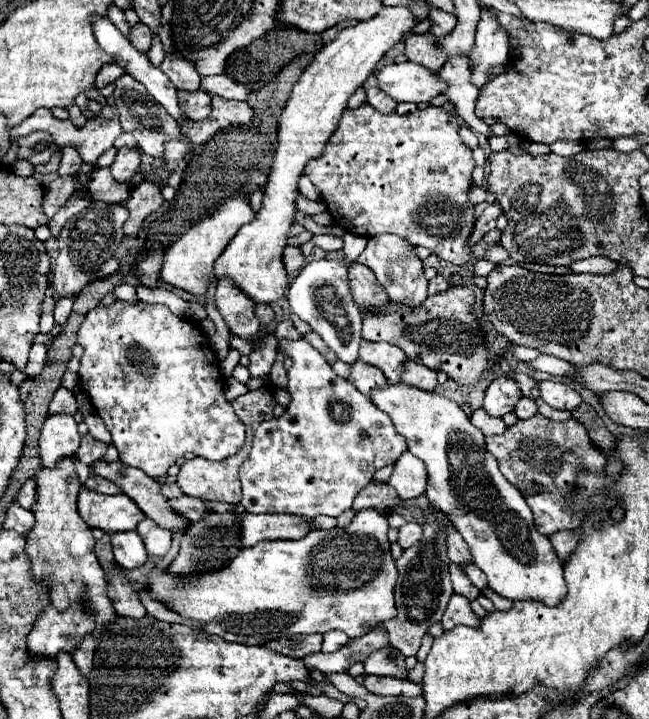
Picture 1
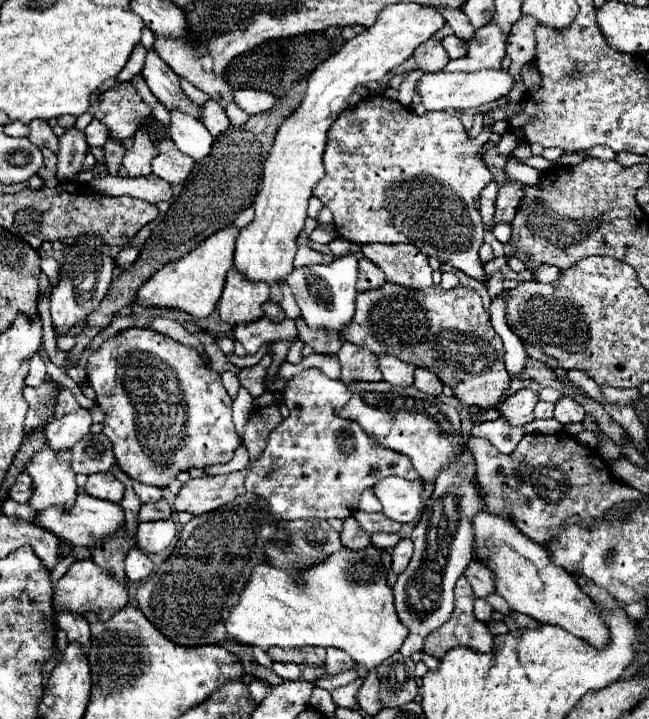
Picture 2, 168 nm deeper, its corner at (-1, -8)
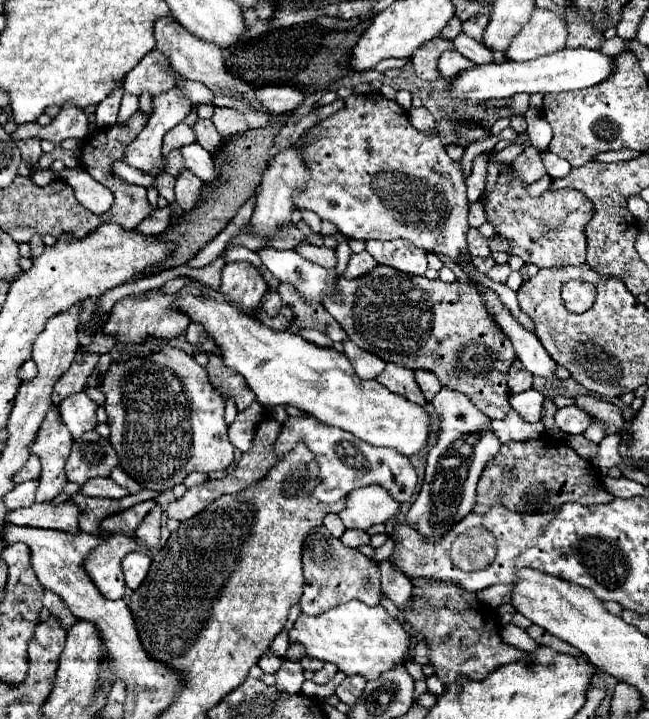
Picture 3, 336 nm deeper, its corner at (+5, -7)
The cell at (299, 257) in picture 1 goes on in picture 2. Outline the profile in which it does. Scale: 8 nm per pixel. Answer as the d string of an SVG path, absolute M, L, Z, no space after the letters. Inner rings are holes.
M301 244L297 254L295 254L295 260L293 260L293 266L295 268L303 268L303 266L311 266L311 264L329 264L333 262L333 256L327 256L327 254L319 254L315 250L311 250L309 246Z

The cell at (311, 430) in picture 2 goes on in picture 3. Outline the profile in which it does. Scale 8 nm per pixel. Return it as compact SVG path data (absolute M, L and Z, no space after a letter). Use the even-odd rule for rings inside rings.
M311 415L289 417L283 423L281 435L275 443L277 457L283 459L283 455L287 451L291 451L295 447L295 443L299 443L299 441L303 441L317 457L317 463L319 463L319 469L321 469L319 471L321 483L317 485L313 497L319 499L321 503L331 505L339 499L345 499L345 495L349 491L353 491L357 487L367 487L367 485L379 485L385 491L389 491L389 495L397 503L405 503L405 501L411 499L411 495L417 487L415 469L405 455L401 455L399 451L393 451L393 449L373 447L373 445L357 439L353 433L329 427L329 425L321 423L319 419L313 419Z

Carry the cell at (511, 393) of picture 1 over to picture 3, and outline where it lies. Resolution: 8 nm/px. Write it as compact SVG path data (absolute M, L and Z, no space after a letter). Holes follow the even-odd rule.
M537 389L523 391L519 395L511 395L511 407L529 423L541 421L541 405L543 405L541 393Z

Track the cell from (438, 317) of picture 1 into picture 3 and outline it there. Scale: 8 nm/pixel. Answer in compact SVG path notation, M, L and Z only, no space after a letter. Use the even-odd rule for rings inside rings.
M377 265L373 271L357 277L357 279L345 279L339 277L335 297L325 297L323 307L331 313L331 317L343 327L343 331L349 335L349 339L381 357L383 361L401 363L401 367L407 369L429 369L435 373L443 387L461 391L469 397L473 397L473 403L489 415L491 419L505 419L509 405L509 387L507 387L507 371L511 363L517 359L517 353L509 341L509 337L501 331L501 327L495 323L495 319L485 309L485 303L481 299L481 291L473 283L443 283L439 279L431 281L425 277L409 275L403 271L397 271L393 267Z

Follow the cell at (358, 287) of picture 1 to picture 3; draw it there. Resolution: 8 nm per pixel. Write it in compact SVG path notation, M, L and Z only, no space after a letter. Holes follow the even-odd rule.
M367 251L357 253L357 255L351 255L351 259L349 259L349 263L347 263L347 269L345 269L343 277L345 277L345 279L361 277L361 275L369 273L375 265L377 265L377 261L375 261Z

